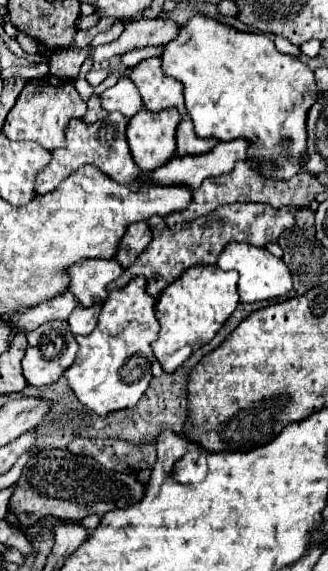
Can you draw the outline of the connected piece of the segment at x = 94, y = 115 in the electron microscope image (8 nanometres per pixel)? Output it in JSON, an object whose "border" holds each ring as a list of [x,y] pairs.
{"border":[[[92,96],[92,98],[88,100],[88,112],[86,112],[86,116],[82,118],[82,122],[84,122],[84,124],[94,124],[94,122],[98,122],[98,120],[102,120],[102,118],[106,118],[106,110],[100,106],[100,98],[98,98],[98,96]]]}

